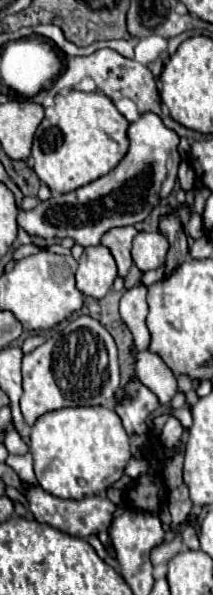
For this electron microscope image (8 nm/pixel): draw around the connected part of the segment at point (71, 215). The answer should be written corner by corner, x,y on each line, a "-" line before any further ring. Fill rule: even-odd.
144,113
140,121
130,125
128,139
130,149
126,157
108,175
64,195
54,193
48,201
38,203
32,211
20,211
18,225
30,237
72,237
82,247
90,247
98,245
100,237
112,227
144,221
152,207
166,195
168,189
172,189
178,175
178,165
182,161
176,151
178,135
154,113

